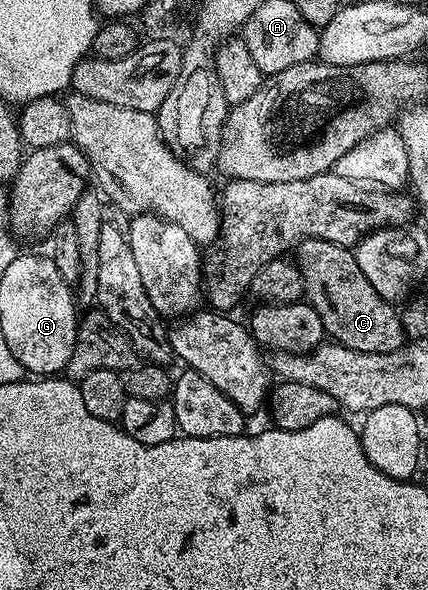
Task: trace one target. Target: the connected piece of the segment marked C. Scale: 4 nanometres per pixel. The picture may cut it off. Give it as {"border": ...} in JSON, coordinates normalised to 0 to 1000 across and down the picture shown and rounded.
{"border":[[[703,405],[687,425],[687,439],[710,471],[710,498],[715,512],[752,537],[759,563],[783,580],[822,593],[860,600],[893,600],[925,595],[949,580],[944,542],[930,532],[928,522],[914,512],[883,500],[881,492],[855,473],[839,454],[829,431],[799,415],[780,415],[780,408],[750,405]]]}

